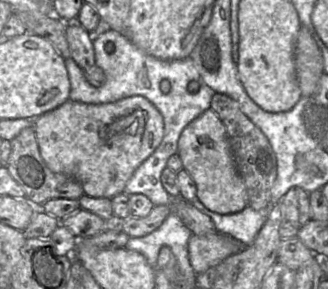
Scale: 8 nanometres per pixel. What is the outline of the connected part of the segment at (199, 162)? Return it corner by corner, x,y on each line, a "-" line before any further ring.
211,108
183,129
178,140
177,153
183,168
196,185
197,199
207,209
226,215
240,212
248,206
247,190
235,166
225,126

